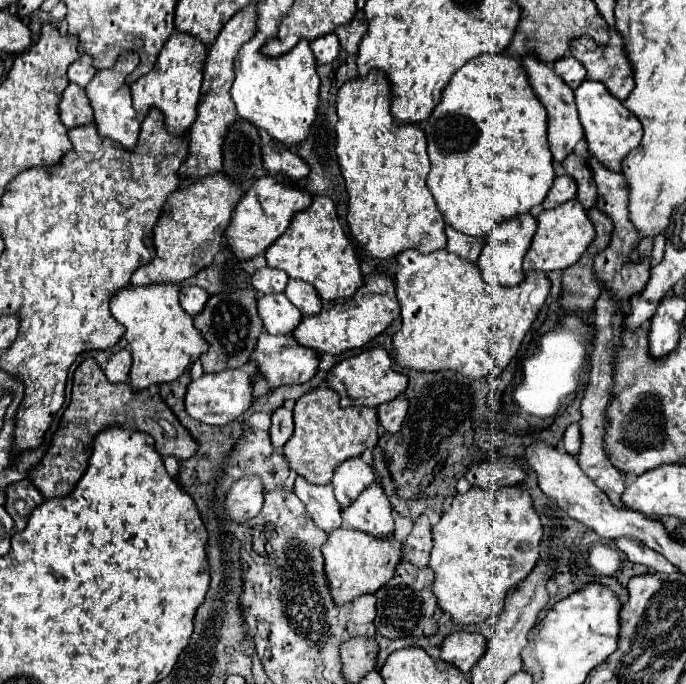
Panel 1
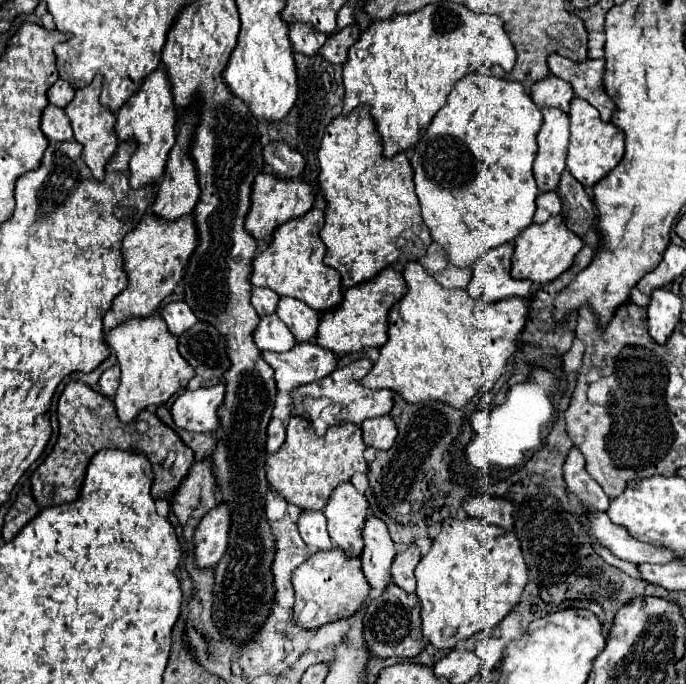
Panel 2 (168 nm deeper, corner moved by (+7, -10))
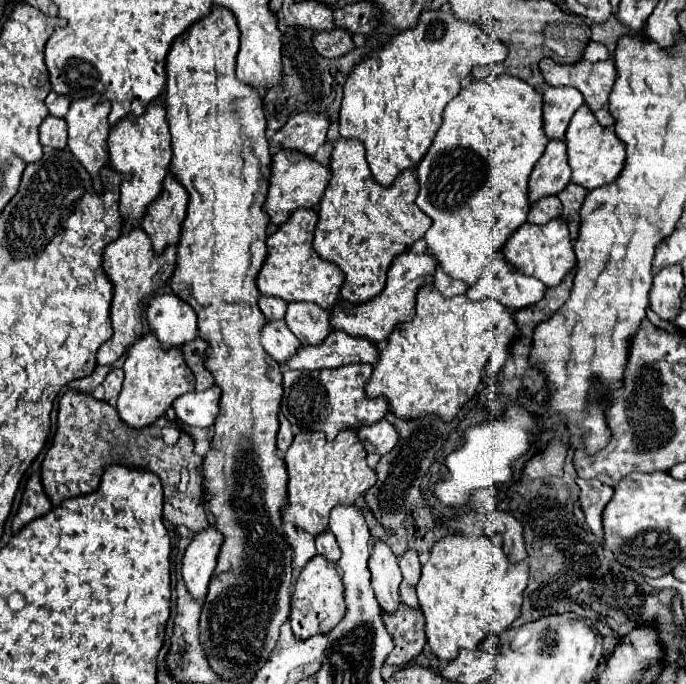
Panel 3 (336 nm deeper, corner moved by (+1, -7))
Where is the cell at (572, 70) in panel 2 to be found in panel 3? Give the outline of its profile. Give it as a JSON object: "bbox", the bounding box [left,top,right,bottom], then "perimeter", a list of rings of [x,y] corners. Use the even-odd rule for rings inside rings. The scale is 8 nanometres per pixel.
{"bbox":[540,57,616,127],"perimeter":[[[546,57],[546,59],[540,61],[540,69],[542,69],[544,81],[548,85],[570,85],[570,87],[576,87],[584,95],[586,105],[594,111],[594,115],[596,115],[600,125],[604,125],[604,127],[612,127],[614,125],[614,119],[612,119],[610,111],[608,111],[608,95],[610,95],[610,91],[614,87],[614,81],[616,81],[616,67],[614,67],[612,59],[596,61],[596,63],[582,59],[582,61],[574,63],[574,65],[558,65],[556,61]]]}

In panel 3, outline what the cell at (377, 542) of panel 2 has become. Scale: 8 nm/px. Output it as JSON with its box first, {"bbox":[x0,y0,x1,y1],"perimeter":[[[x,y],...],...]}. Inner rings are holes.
{"bbox":[368,541,402,611],"perimeter":[[[374,541],[368,567],[372,573],[372,589],[380,607],[384,611],[396,611],[400,603],[398,585],[402,581],[402,573],[398,567],[398,557],[386,541]]]}

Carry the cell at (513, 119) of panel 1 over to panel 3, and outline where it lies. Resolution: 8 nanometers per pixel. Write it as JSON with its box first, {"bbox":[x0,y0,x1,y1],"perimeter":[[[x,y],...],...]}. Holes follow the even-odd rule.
{"bbox":[416,75,548,285],"perimeter":[[[496,75],[496,77],[488,77],[488,79],[472,79],[466,87],[460,89],[460,93],[448,103],[448,107],[444,109],[442,113],[442,127],[438,129],[428,153],[422,157],[422,161],[418,163],[418,183],[420,183],[420,193],[418,193],[418,199],[416,199],[416,205],[432,219],[432,227],[426,231],[426,243],[428,247],[436,253],[442,269],[454,277],[454,279],[460,279],[468,285],[474,285],[486,263],[490,261],[490,257],[494,257],[502,247],[504,243],[508,241],[508,237],[520,227],[526,223],[528,219],[528,209],[530,209],[530,201],[528,201],[528,179],[530,179],[530,173],[536,165],[536,161],[540,159],[540,155],[544,153],[546,149],[546,143],[548,143],[548,137],[544,133],[544,127],[542,127],[542,95],[532,87],[528,85],[526,81],[520,81],[518,77],[512,77],[512,75]]]}

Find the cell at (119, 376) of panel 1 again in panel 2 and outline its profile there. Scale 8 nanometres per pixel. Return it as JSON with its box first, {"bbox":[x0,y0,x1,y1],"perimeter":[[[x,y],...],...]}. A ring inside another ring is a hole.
{"bbox":[100,366,120,398],"perimeter":[[[112,366],[108,368],[102,376],[100,376],[100,392],[106,396],[106,398],[112,398],[118,390],[118,384],[120,384],[120,368],[118,366]]]}

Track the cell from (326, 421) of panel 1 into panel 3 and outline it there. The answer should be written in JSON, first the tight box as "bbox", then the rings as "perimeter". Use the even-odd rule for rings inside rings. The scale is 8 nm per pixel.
{"bbox":[278,415,376,535],"perimeter":[[[280,415],[278,455],[284,455],[288,471],[288,501],[282,509],[282,519],[312,535],[320,535],[328,529],[328,515],[334,505],[354,503],[356,497],[360,497],[376,483],[376,473],[368,467],[364,447],[360,445],[360,439],[356,439],[354,429],[340,431],[334,441],[328,441],[320,431],[300,431],[294,437],[290,423],[284,415]]]}

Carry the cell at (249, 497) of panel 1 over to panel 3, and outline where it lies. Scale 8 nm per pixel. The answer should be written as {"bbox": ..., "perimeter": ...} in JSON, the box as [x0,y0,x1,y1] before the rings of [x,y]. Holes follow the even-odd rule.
{"bbox":[182,525,224,599],"perimeter":[[[210,525],[204,531],[196,533],[192,543],[188,545],[182,557],[182,577],[192,597],[204,599],[204,593],[208,591],[208,581],[212,579],[216,557],[220,553],[222,543],[224,539],[220,537],[218,529]]]}

